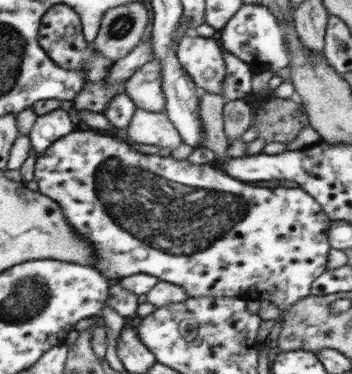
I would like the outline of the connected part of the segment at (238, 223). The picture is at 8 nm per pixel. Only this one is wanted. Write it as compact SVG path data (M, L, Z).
M96 129L74 130L59 141L53 142L45 153L38 154L34 180L39 183L39 191L51 197L61 206L64 216L68 218L69 225L85 239L91 241L93 248L99 253L99 260L93 267L101 271L111 282L119 282L127 276L143 273L155 276L159 278L159 281L181 286L187 292L188 297L237 297L244 301L260 300L260 302L269 300L279 310L285 311L293 303L309 295L313 282L327 270L327 256L332 250L328 239L331 221L312 196L300 187L260 188L241 183L209 164L198 166L189 164L187 159L178 160L171 156L140 154L133 149L131 140L126 139L124 135L101 132Z

